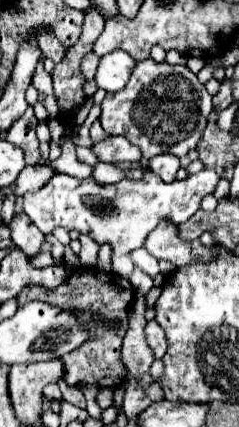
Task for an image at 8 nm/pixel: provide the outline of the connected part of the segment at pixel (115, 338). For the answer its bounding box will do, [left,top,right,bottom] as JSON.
[16,267,134,387]

